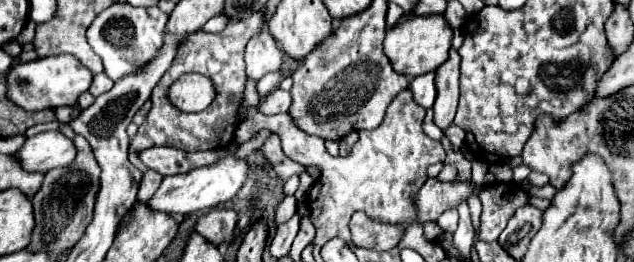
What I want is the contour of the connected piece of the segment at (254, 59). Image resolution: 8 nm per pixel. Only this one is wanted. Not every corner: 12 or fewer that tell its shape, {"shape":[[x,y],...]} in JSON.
{"shape":[[264,31],[246,47],[246,75],[260,81],[284,53]]}

